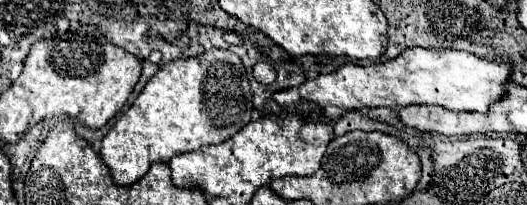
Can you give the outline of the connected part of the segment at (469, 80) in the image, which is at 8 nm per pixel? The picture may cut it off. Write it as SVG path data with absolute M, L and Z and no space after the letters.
M412 47L400 53L396 59L386 63L372 65L352 65L346 63L330 75L320 75L312 81L306 81L300 87L282 89L274 93L278 105L296 105L312 103L320 109L324 117L336 119L352 109L370 109L370 107L390 107L400 109L408 105L440 105L454 113L480 111L486 113L488 107L504 93L504 83L508 81L510 65L492 63L478 59L468 51L456 49L422 49Z

